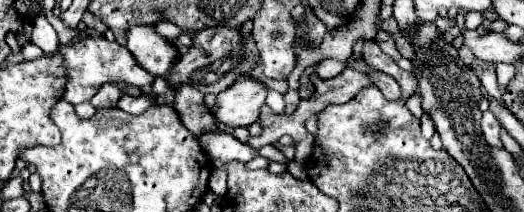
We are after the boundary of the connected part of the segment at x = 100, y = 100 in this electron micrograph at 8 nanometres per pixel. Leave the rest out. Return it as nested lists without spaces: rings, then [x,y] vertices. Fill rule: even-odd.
[[[106,83],[106,85],[102,85],[102,87],[98,89],[98,93],[96,93],[96,97],[94,97],[94,105],[96,105],[96,109],[114,107],[120,95],[122,95],[122,91],[120,91],[118,87]]]

